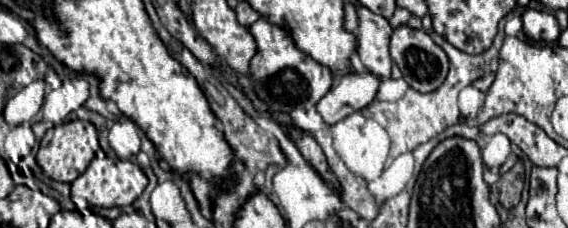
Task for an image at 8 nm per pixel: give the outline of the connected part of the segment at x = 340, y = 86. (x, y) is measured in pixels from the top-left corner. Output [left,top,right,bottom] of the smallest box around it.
[317,73,379,125]

